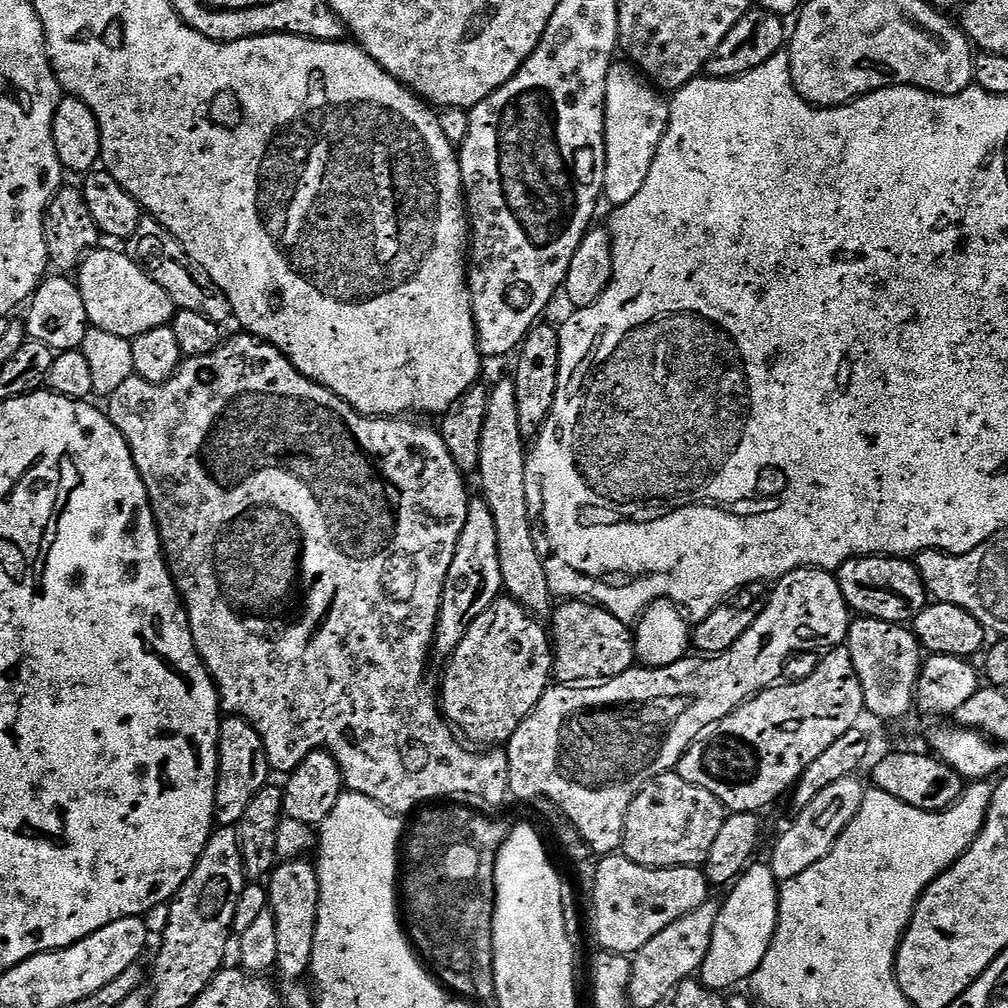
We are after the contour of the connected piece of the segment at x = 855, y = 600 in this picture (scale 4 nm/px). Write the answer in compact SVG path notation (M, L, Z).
M858 556L855 560L848 560L835 573L840 583L842 594L846 598L849 609L860 616L873 616L876 620L885 620L891 624L907 625L915 620L923 608L928 607L930 597L925 588L920 572L911 559L898 556Z

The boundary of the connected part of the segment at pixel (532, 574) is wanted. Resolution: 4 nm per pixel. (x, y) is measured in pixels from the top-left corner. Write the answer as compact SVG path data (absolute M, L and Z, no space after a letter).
M500 380L492 384L489 396L489 410L482 427L481 458L478 469L482 498L494 514L498 530L498 560L502 566L504 592L533 614L551 613L554 597L548 585L544 569L545 557L536 549L536 536L532 533L534 516L528 513L530 501L526 490L526 437L520 429L516 381Z

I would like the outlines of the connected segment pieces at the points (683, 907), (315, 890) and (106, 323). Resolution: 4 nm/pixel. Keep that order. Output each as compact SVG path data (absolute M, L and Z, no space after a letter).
M609 854L596 868L592 892L592 928L605 952L635 954L654 934L662 934L678 918L696 912L710 899L707 876L699 867L647 868L623 854Z
M311 859L285 860L271 873L272 892L270 907L277 918L278 956L275 967L285 976L285 981L296 982L299 976L307 977L312 966L314 934L318 922L320 901L320 873Z
M104 247L89 252L78 269L78 283L82 302L86 302L89 325L110 335L127 338L171 325L172 317L178 311L172 295L157 280L153 280L135 259L132 261L120 252L111 252Z

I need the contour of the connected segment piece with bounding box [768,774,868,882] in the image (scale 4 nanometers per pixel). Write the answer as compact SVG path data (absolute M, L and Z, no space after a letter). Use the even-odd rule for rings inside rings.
M854 774L839 779L822 790L810 806L797 813L798 818L779 838L772 850L771 858L768 858L768 865L779 882L793 880L798 874L802 874L810 866L816 865L822 858L828 856L836 840L844 832L845 826L856 817L865 800L868 790L858 779L860 778Z

